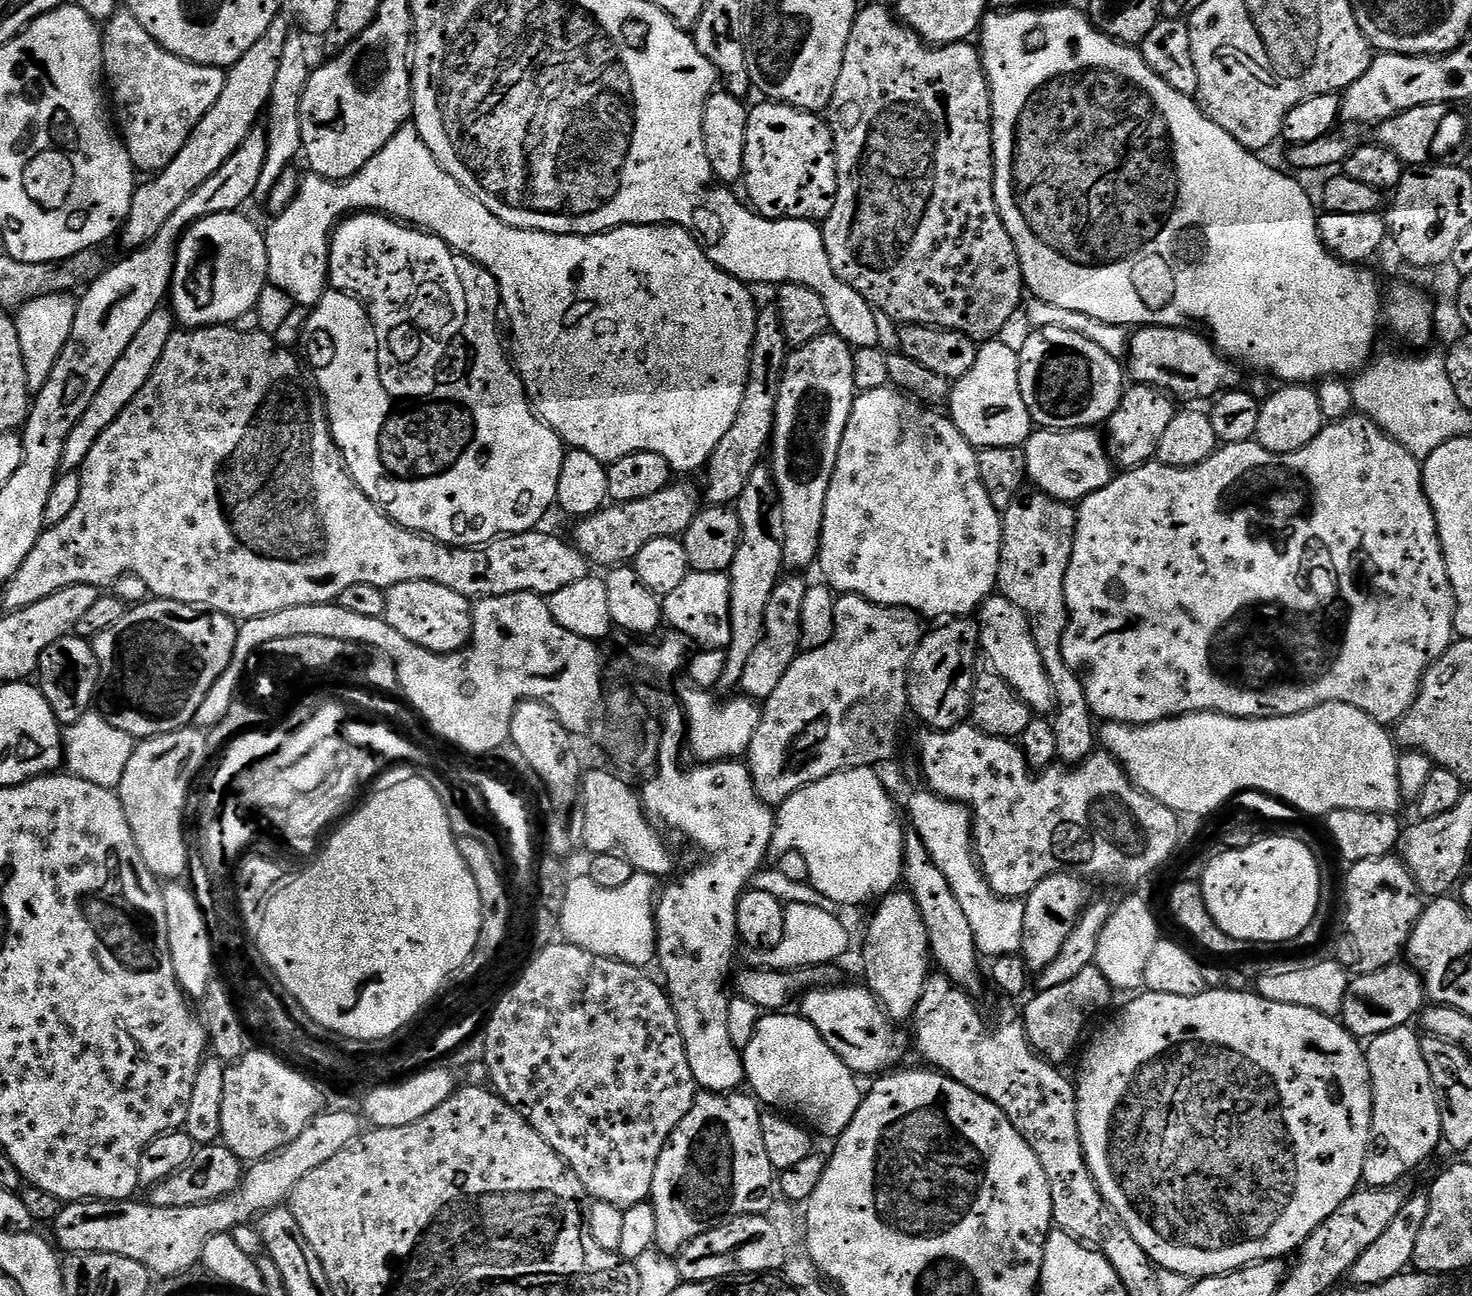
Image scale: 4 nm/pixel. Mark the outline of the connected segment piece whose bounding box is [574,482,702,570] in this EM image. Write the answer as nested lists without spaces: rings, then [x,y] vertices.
[[[673,482],[650,498],[642,498],[629,504],[613,503],[605,506],[593,516],[585,516],[576,528],[574,543],[589,565],[601,564],[604,570],[627,565],[635,561],[636,556],[646,546],[646,542],[654,542],[654,538],[667,536],[683,537],[684,531],[702,507],[702,492],[692,484]]]

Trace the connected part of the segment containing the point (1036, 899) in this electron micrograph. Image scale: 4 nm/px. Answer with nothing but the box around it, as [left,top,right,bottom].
[1022,872,1090,973]

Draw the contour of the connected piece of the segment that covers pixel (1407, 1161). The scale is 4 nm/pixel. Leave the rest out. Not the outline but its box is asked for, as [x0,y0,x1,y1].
[1363,1026,1442,1188]

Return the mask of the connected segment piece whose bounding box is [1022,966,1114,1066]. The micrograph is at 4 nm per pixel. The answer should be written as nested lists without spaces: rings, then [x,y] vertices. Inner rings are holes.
[[[1095,966],[1082,970],[1078,978],[1065,982],[1063,986],[1054,986],[1054,990],[1037,991],[1036,997],[1024,1008],[1022,1019],[1024,1033],[1033,1048],[1050,1064],[1064,1066],[1081,1047],[1080,1039],[1084,1036],[1084,1027],[1091,1016],[1104,1012],[1112,1004],[1114,989],[1105,976]]]

